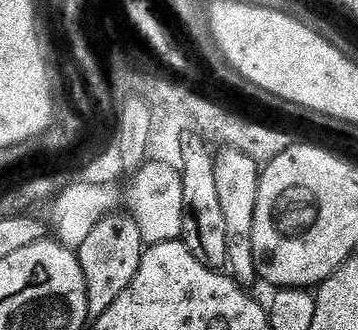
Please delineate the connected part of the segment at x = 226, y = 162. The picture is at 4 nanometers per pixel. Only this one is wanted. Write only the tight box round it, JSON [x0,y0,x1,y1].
[215,148,261,289]

